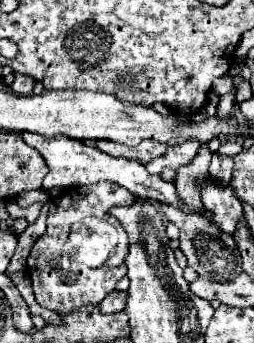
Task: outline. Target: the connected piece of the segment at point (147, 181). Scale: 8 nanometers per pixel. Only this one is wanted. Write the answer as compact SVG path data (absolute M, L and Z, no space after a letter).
M23 132L23 140L35 148L47 162L49 166L49 174L45 176L43 180L43 190L51 190L51 188L77 188L77 186L85 186L85 184L93 184L93 182L101 182L101 180L107 180L107 182L115 182L123 188L127 188L131 194L135 196L141 196L141 198L149 198L149 200L157 200L161 204L169 204L169 206L175 206L175 208L181 208L183 212L189 212L189 214L199 214L199 216L205 216L211 220L211 214L201 208L201 210L191 210L177 194L177 188L173 182L165 182L161 178L161 174L149 174L145 170L145 166L137 160L127 160L127 158L113 158L93 146L87 146L85 142L81 140L71 140L69 136L53 136L53 138L47 138L47 136L39 136L39 134L31 134L31 132Z

